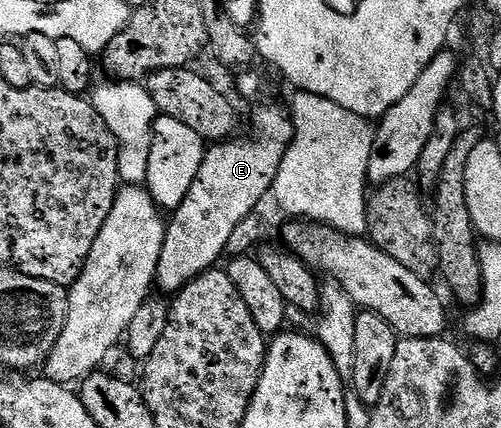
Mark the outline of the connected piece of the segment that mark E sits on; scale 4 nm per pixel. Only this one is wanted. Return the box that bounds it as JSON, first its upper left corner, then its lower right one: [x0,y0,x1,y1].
[156,107,294,293]

